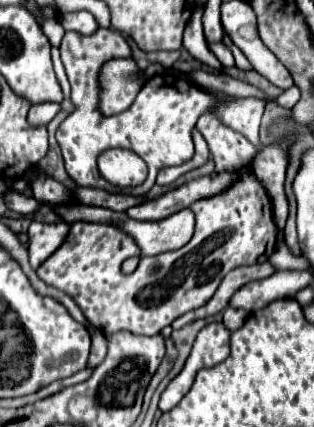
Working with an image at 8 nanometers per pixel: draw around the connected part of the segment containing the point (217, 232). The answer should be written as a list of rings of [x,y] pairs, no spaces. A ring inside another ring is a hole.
[[[247,173],[241,175],[241,179],[229,191],[193,203],[191,211],[195,213],[193,239],[183,249],[161,253],[155,257],[141,257],[135,239],[125,235],[125,231],[119,231],[119,227],[113,227],[111,223],[85,223],[85,221],[71,223],[71,231],[67,239],[63,241],[59,251],[55,251],[49,259],[41,263],[37,275],[45,283],[71,295],[85,313],[87,321],[93,327],[101,329],[103,333],[111,335],[117,331],[129,331],[133,335],[157,335],[163,327],[171,325],[183,313],[205,305],[217,291],[221,279],[231,269],[241,265],[255,265],[257,261],[267,259],[275,247],[277,225],[273,221],[271,199],[253,175]],[[129,257],[139,257],[139,267],[131,275],[123,275],[121,263]]]

